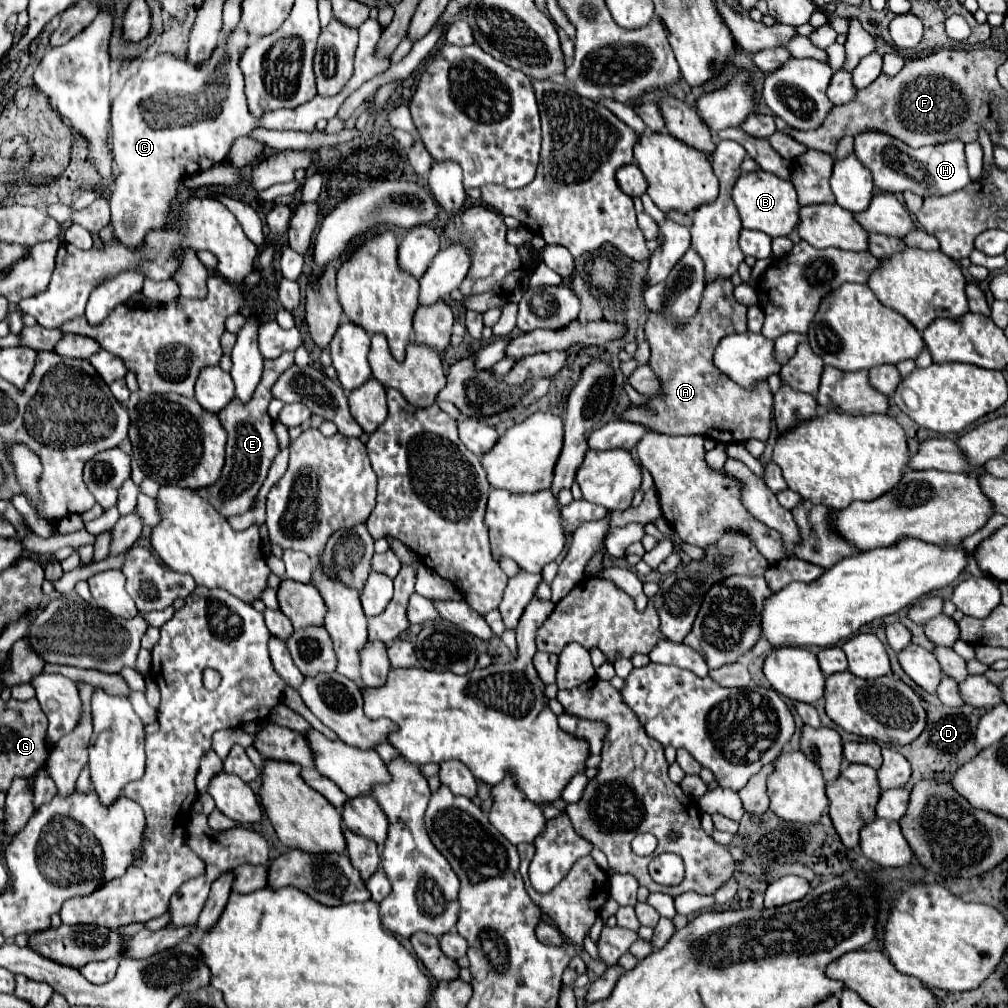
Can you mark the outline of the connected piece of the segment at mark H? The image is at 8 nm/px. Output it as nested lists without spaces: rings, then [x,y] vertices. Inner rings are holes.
[[[862,133],[854,139],[854,153],[858,159],[870,169],[874,187],[882,193],[906,193],[912,191],[920,197],[930,195],[950,195],[954,191],[960,191],[962,187],[970,185],[972,179],[966,169],[966,157],[964,157],[964,145],[962,141],[950,141],[936,147],[920,147],[912,149],[906,143],[892,139],[884,133]]]

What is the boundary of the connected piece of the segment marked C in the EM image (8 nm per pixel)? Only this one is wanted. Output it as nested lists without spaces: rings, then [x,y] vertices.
[[[368,19],[359,27],[354,75],[338,95],[316,95],[294,109],[268,111],[262,119],[254,119],[246,107],[244,77],[238,67],[238,51],[248,43],[248,35],[242,25],[238,25],[230,37],[220,39],[204,67],[194,67],[172,55],[144,59],[138,73],[126,81],[120,95],[112,101],[112,153],[118,177],[110,199],[110,223],[114,225],[116,237],[126,245],[140,245],[150,229],[168,225],[170,203],[176,197],[178,181],[222,163],[234,139],[248,135],[252,129],[266,127],[310,133],[316,129],[320,119],[332,119],[340,105],[364,81],[388,69],[388,59],[374,57],[380,33],[382,29],[376,19]]]

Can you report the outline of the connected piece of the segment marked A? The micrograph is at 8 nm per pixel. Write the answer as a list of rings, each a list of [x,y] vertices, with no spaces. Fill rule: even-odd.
[[[716,279],[714,283],[706,283],[700,307],[698,307],[696,315],[686,319],[686,323],[678,323],[678,321],[674,321],[668,315],[662,315],[658,311],[652,311],[648,315],[646,327],[644,327],[646,339],[650,341],[650,349],[652,349],[648,363],[656,371],[656,375],[660,377],[660,383],[662,383],[662,395],[660,397],[662,399],[648,399],[650,407],[656,411],[654,417],[632,405],[624,413],[626,421],[644,423],[644,425],[656,429],[658,433],[702,435],[702,437],[714,439],[716,443],[744,443],[748,439],[768,441],[768,437],[770,437],[770,413],[772,413],[772,393],[768,389],[768,382],[758,381],[752,391],[744,391],[732,379],[728,379],[720,371],[716,371],[716,365],[712,363],[712,355],[714,355],[714,349],[720,343],[720,339],[724,339],[726,335],[746,331],[746,307],[734,299],[732,289],[734,289],[734,285],[730,283],[730,279]]]

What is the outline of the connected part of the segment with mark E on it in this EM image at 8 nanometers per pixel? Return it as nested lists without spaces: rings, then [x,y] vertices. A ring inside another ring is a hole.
[[[286,351],[278,359],[266,359],[266,367],[262,373],[262,381],[258,383],[250,403],[242,403],[238,397],[234,397],[220,413],[218,419],[222,427],[228,433],[228,443],[226,443],[226,463],[222,469],[220,479],[204,489],[196,489],[202,499],[206,499],[220,515],[224,513],[246,513],[250,509],[250,503],[258,489],[262,487],[262,481],[266,479],[266,473],[270,469],[270,463],[274,455],[278,453],[278,443],[272,431],[272,417],[268,415],[268,403],[272,401],[270,387],[278,381],[278,375],[286,371],[294,363],[294,353]]]

